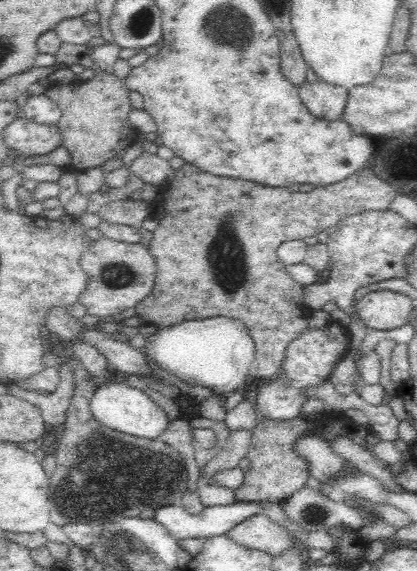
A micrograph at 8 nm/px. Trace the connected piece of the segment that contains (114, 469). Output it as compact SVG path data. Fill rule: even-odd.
M78 358L68 362L76 372L76 394L70 402L60 446L56 450L58 466L48 484L52 524L66 526L90 522L100 526L102 520L116 520L122 516L140 518L142 508L180 506L188 484L188 468L182 456L160 438L146 440L128 436L96 422L90 414L90 398L102 384L88 376Z

